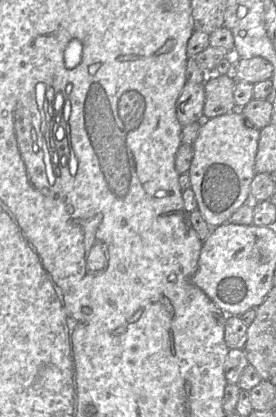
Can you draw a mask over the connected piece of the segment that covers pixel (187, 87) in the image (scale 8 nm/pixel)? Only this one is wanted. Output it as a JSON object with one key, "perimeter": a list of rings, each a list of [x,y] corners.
{"perimeter":[[[186,82],[176,101],[176,116],[181,126],[204,120],[204,83]]]}

